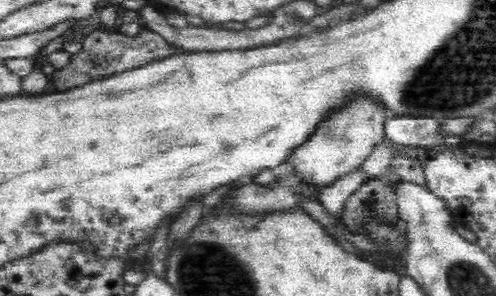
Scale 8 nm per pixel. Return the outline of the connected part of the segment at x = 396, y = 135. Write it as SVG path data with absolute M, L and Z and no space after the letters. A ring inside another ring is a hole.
M411 115L395 116L385 123L386 141L397 144L416 144L428 150L441 147L442 140L436 137L438 121Z

